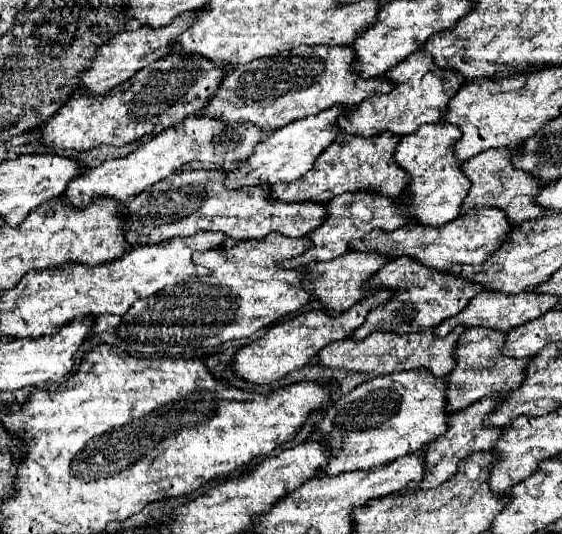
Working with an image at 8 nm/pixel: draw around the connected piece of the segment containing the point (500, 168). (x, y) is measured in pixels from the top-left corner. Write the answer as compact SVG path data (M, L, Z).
M490 149L490 151L484 151L484 153L468 159L462 165L462 173L470 179L472 185L468 189L468 195L462 201L460 215L466 215L472 209L496 207L496 209L502 209L506 213L506 219L510 225L522 225L524 221L536 221L542 215L546 215L544 209L540 209L536 205L536 193L542 187L528 173L512 167L512 163L510 163L512 151L514 149L496 149L496 151Z

